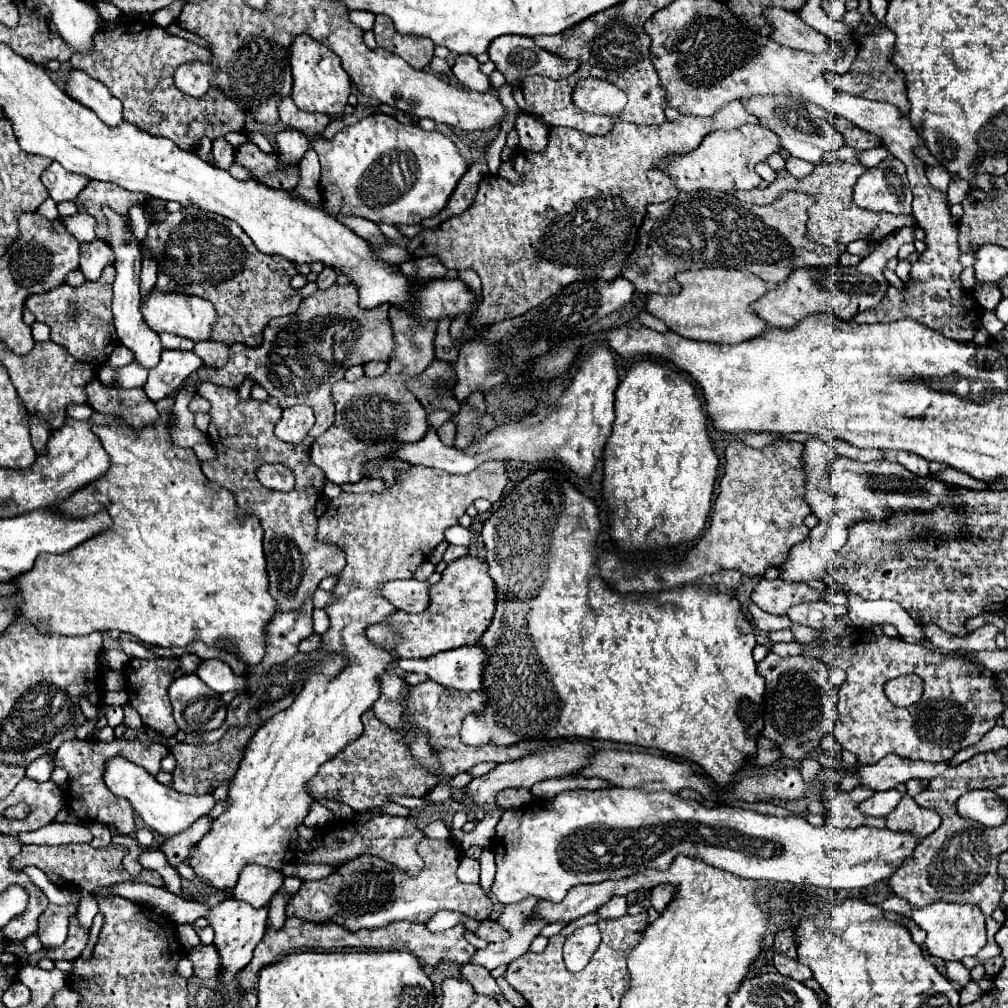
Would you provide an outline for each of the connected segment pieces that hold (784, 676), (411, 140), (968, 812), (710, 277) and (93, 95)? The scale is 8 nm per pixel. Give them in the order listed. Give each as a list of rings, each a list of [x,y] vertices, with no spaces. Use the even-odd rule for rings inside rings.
[[[769,652],[759,664],[757,672],[765,678],[765,728],[763,736],[781,748],[785,758],[805,760],[819,750],[819,742],[829,734],[837,720],[839,688],[829,682],[829,666],[807,656],[781,658]]]
[[[373,114],[353,126],[345,126],[331,140],[319,136],[311,146],[321,162],[321,196],[327,214],[361,216],[375,224],[383,222],[395,228],[403,224],[419,224],[445,208],[451,192],[469,168],[447,136],[437,130],[425,132],[415,124],[401,124],[387,114]]]
[[[973,790],[961,796],[957,810],[961,816],[971,818],[983,826],[997,826],[1005,820],[1007,808],[1001,798],[997,798],[995,792],[991,790]]]
[[[733,268],[689,270],[679,272],[677,282],[681,284],[681,292],[677,296],[649,294],[645,300],[645,310],[679,336],[701,342],[737,344],[751,340],[767,330],[767,324],[749,308],[751,302],[767,292],[765,282],[751,272],[741,272]]]
[[[71,70],[65,78],[65,92],[79,104],[93,110],[105,124],[117,126],[123,122],[123,106],[105,84],[81,70]]]

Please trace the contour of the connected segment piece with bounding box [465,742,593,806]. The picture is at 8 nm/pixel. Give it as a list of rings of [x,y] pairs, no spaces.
[[[553,744],[547,748],[541,748],[537,754],[533,756],[525,756],[521,760],[515,762],[503,762],[497,764],[491,772],[487,772],[485,776],[473,778],[467,786],[467,804],[477,804],[477,806],[485,806],[485,804],[495,804],[495,796],[505,790],[505,788],[531,788],[535,782],[539,780],[547,780],[547,778],[561,778],[561,776],[571,776],[575,772],[579,772],[587,762],[589,762],[589,754],[593,752],[593,748],[589,744]]]

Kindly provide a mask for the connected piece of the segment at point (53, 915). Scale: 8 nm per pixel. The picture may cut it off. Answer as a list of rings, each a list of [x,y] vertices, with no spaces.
[[[53,904],[47,906],[47,910],[39,918],[37,930],[45,948],[57,948],[65,942],[67,922],[75,910],[77,910],[75,906],[53,906]]]

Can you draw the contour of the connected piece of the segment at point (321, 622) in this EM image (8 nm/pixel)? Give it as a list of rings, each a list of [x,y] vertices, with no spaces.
[[[313,610],[313,628],[315,634],[323,634],[325,630],[329,630],[329,616],[323,610]]]

